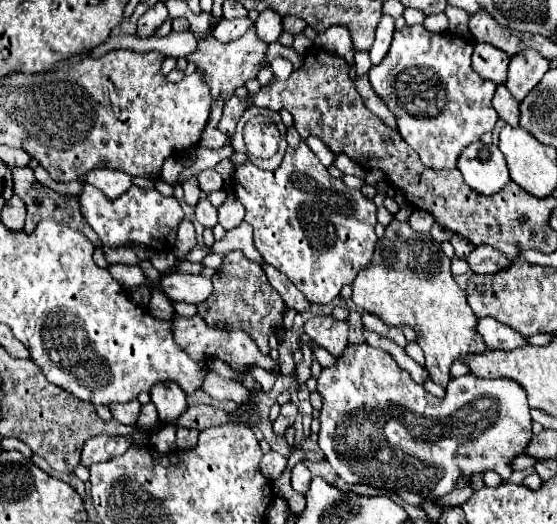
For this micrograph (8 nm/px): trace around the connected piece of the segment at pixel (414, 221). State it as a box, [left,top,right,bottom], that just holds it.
[408,209,434,233]

